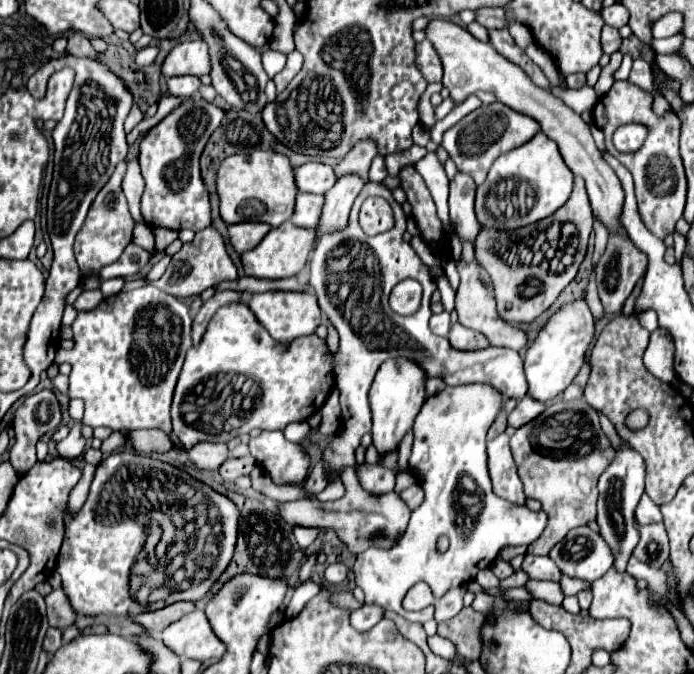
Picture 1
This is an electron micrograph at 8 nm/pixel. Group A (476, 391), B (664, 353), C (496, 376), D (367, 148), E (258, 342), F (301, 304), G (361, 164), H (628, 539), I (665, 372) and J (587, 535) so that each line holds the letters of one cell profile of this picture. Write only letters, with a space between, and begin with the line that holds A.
A
B I
C
D G
E
F
H
J

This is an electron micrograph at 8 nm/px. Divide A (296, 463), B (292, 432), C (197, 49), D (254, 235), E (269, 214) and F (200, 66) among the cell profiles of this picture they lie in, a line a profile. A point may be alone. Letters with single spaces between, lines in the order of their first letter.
A
B
C F
D
E

